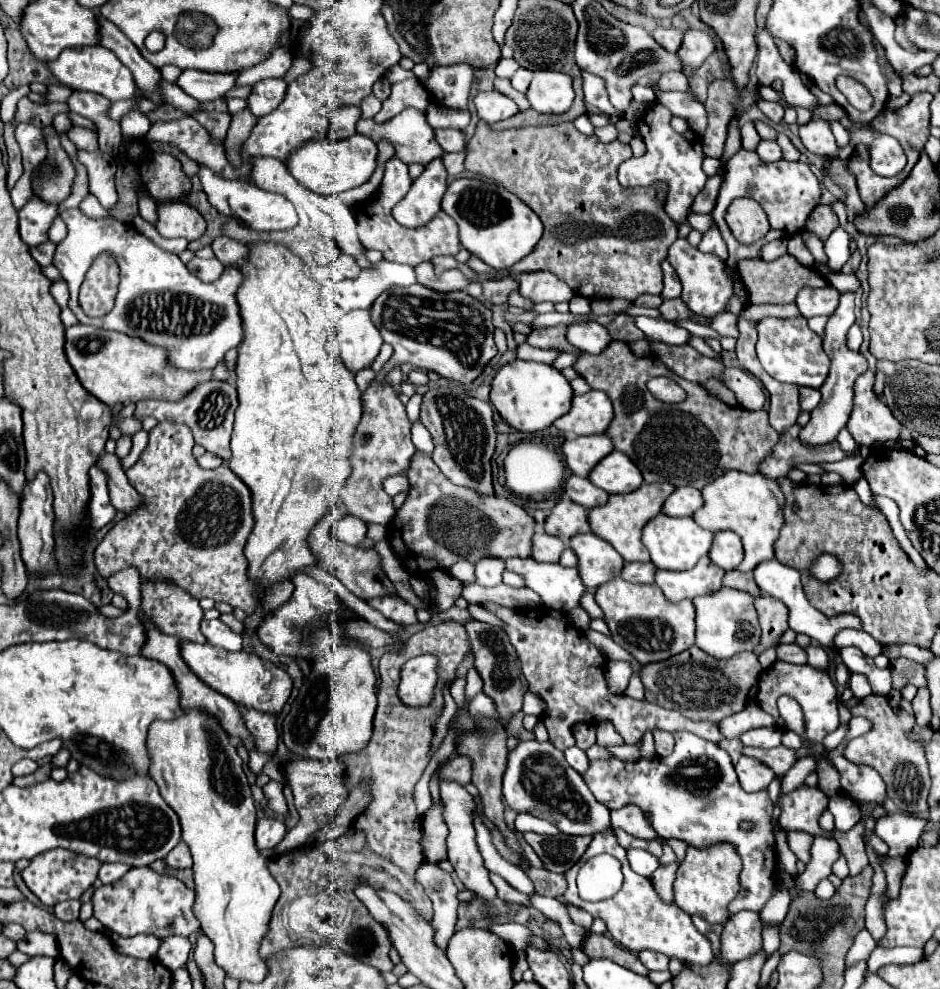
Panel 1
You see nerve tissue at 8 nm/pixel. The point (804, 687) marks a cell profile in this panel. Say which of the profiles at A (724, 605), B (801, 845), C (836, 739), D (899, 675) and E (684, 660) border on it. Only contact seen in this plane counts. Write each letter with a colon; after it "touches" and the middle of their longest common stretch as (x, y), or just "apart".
A: apart
B: apart
C: touches (830, 733)
D: apart
E: touches (759, 676)

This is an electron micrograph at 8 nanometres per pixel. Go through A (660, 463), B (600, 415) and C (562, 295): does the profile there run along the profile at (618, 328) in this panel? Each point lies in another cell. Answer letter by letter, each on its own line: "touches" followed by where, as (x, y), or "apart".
A: touches (621, 340)
B: apart
C: apart

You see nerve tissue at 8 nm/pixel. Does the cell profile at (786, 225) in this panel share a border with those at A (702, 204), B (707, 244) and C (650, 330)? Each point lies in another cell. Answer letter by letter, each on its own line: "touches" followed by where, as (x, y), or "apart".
A: touches (718, 194)
B: touches (723, 241)
C: apart

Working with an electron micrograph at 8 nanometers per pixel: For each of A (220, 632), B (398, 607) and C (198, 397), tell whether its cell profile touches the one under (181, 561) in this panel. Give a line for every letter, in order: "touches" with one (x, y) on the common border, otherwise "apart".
A: apart
B: apart
C: touches (181, 423)

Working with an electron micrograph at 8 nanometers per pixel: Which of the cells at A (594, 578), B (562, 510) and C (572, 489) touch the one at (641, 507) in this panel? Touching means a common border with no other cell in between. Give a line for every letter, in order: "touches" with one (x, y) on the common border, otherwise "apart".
A: touches (610, 544)
B: touches (588, 521)
C: touches (600, 505)

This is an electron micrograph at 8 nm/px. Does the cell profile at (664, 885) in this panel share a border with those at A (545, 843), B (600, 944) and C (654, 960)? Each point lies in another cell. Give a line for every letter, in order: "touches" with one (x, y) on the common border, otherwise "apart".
A: apart
B: apart
C: apart

